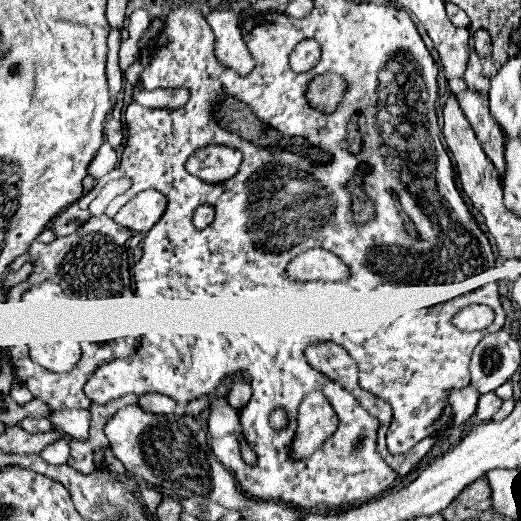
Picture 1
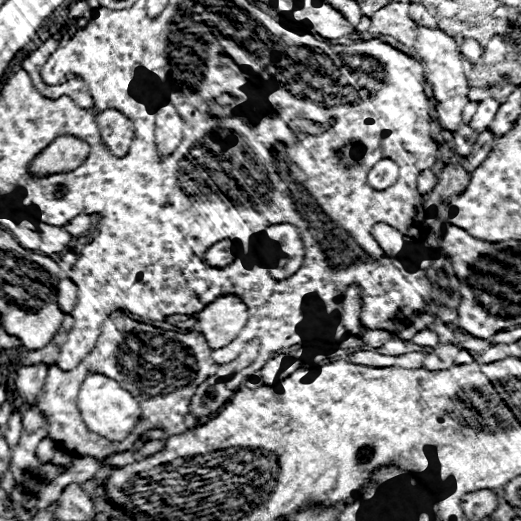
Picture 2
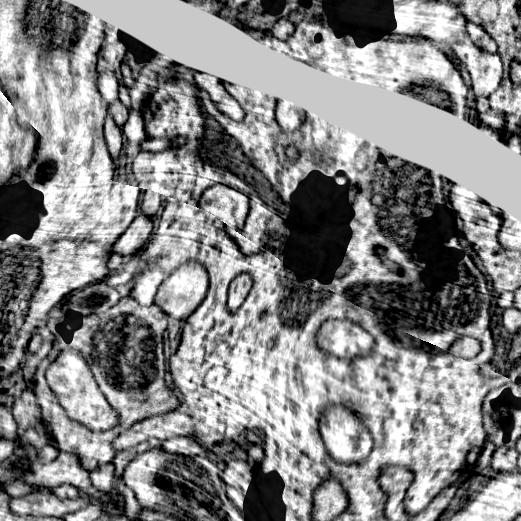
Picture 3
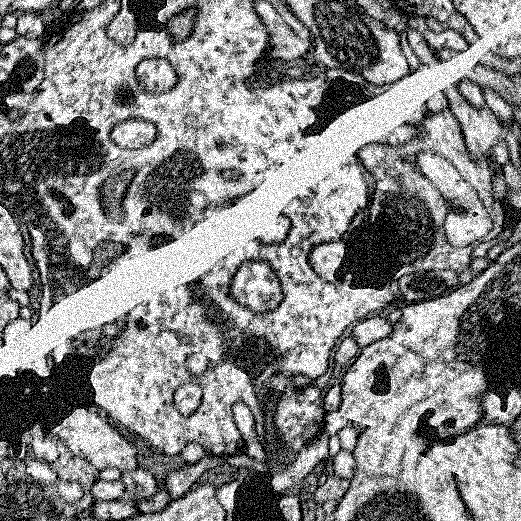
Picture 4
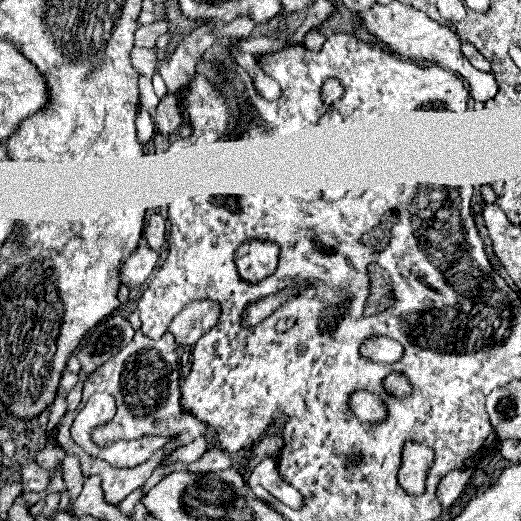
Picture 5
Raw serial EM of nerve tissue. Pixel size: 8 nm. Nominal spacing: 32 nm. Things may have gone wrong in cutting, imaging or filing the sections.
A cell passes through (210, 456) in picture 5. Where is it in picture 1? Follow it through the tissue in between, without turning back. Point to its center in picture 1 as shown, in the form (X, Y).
(153, 404)

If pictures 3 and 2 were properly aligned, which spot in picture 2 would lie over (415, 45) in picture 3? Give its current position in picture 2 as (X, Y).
(417, 73)

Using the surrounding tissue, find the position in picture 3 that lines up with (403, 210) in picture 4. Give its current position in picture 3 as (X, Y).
(133, 369)

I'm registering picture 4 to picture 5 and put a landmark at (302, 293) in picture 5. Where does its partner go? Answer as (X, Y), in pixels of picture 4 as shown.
(203, 199)

